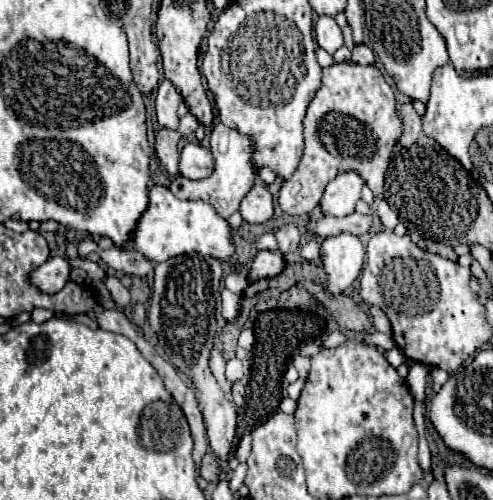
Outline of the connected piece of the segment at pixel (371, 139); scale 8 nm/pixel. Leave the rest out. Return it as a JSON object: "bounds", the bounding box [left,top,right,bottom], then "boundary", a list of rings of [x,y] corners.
{"bounds":[278,63,402,217],"boundary":[[[334,63],[322,71],[322,85],[308,105],[304,117],[304,155],[296,173],[282,183],[278,203],[284,213],[304,217],[322,199],[324,187],[338,173],[362,173],[374,197],[382,197],[384,173],[390,153],[402,137],[402,119],[396,115],[392,87],[384,81],[376,65]]]}

